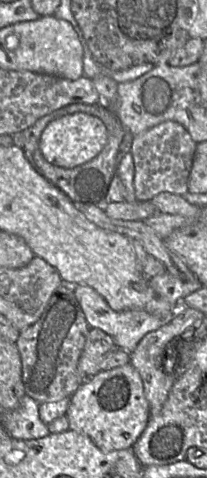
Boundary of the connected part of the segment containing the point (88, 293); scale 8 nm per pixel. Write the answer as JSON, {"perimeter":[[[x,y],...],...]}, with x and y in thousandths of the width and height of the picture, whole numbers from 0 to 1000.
{"perimeter":[[[367,596],[353,603],[357,615],[386,634],[411,665],[440,686],[478,686],[522,699],[570,728],[633,738],[676,711],[720,695],[749,692],[821,667],[773,667],[691,649],[551,651],[512,628],[444,600]]]}

